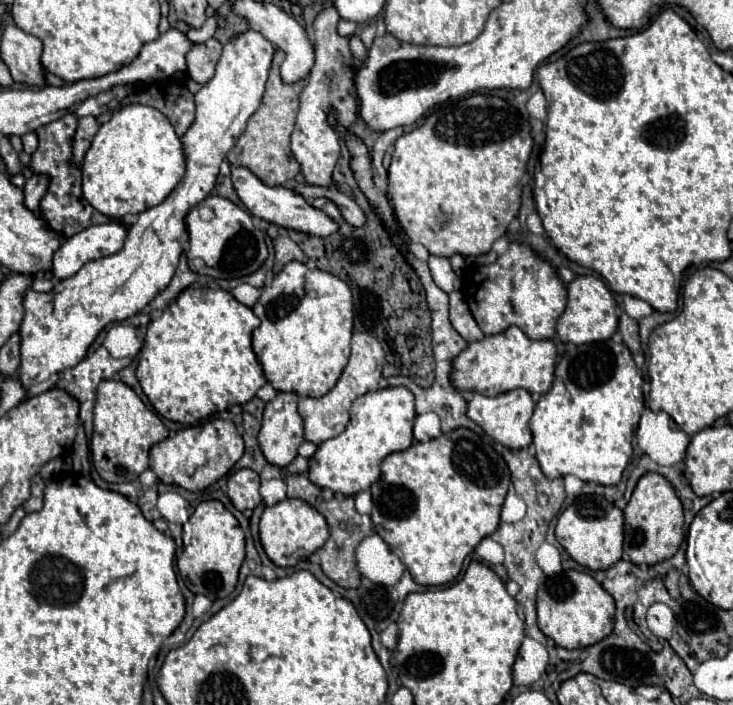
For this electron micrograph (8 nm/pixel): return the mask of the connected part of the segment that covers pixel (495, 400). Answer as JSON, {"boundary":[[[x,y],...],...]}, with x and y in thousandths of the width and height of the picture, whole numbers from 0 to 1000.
{"boundary":[[[701,552],[677,563],[663,563],[655,557],[644,557],[644,566],[638,569],[638,583],[636,589],[655,603],[663,617],[668,617],[671,623],[677,623],[679,628],[685,628],[693,637],[715,637],[726,628],[726,614],[720,606],[720,597],[726,591],[729,583],[729,569],[723,563],[723,557],[718,552]]]}

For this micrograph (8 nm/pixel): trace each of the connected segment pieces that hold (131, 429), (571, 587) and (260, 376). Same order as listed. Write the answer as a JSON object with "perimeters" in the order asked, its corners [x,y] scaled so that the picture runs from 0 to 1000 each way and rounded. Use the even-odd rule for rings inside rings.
{"perimeters":[[[[142,538],[134,546],[134,563],[128,577],[128,617],[126,617],[126,657],[136,677],[147,685],[183,682],[202,665],[202,640],[210,628],[229,620],[229,609],[218,591],[205,583],[194,566],[164,538]]],[[[767,810],[734,835],[734,889],[769,921],[794,921],[829,904],[838,892],[838,867],[835,844],[797,810]]],[[[256,407],[256,410],[251,410],[251,413],[229,433],[229,438],[221,444],[221,450],[207,452],[205,461],[201,462],[196,492],[194,492],[191,509],[188,509],[186,535],[188,535],[188,540],[191,540],[194,555],[199,557],[202,569],[210,574],[210,580],[213,580],[221,591],[226,591],[226,594],[232,594],[232,597],[251,600],[251,603],[265,603],[265,600],[270,600],[270,597],[276,597],[276,594],[281,594],[281,591],[289,591],[289,589],[304,584],[317,574],[330,574],[330,572],[341,569],[341,566],[349,560],[349,555],[363,543],[357,518],[352,515],[352,506],[349,506],[349,501],[347,501],[347,495],[344,495],[344,470],[347,470],[347,464],[352,464],[352,461],[355,461],[355,452],[344,444],[344,438],[336,435],[336,433],[330,433],[330,430],[325,430],[325,427],[322,427],[311,413],[306,413],[306,410],[295,410],[295,413],[289,413],[289,410],[284,410],[284,407]]]]}

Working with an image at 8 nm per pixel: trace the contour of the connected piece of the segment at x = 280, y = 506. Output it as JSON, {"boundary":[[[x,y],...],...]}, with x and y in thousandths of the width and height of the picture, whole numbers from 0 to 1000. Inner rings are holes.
{"boundary":[[[387,708],[371,719],[363,719],[355,736],[355,767],[366,787],[366,793],[379,804],[396,804],[404,801],[420,787],[426,787],[431,779],[437,779],[447,765],[447,742],[442,730],[437,730],[423,713],[412,708]]]}

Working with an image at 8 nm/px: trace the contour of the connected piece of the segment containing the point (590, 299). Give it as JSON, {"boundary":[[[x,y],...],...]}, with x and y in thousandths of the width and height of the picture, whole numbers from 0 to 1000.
{"boundary":[[[797,390],[786,393],[775,404],[775,433],[772,441],[767,444],[761,455],[761,478],[767,487],[783,487],[783,489],[797,489],[797,487],[810,487],[810,484],[827,484],[838,475],[843,467],[843,447],[840,447],[840,427],[827,407],[827,401],[810,390]]]}

